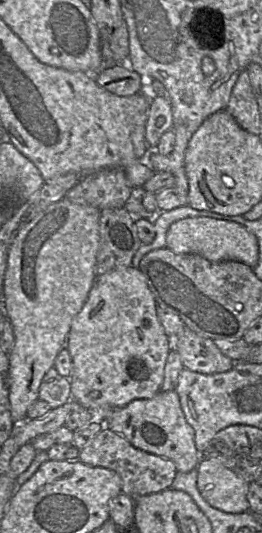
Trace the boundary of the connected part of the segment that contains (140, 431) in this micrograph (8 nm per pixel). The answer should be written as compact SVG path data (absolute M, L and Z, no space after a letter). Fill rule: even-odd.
M175 389L159 391L153 398L136 399L124 407L113 409L105 424L104 427L125 437L136 448L172 460L179 472L189 472L200 463L195 430L185 419Z

